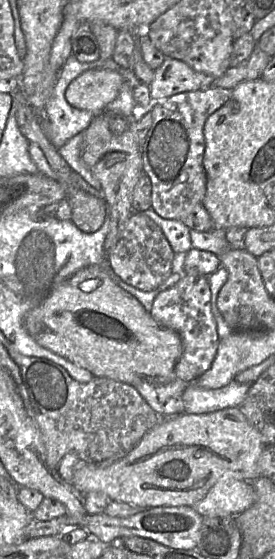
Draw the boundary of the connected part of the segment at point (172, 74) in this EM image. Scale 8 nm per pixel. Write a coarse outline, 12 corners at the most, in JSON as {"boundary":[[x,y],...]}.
{"boundary":[[181,60],[154,70],[150,96],[159,103],[179,93],[214,86],[215,79]]}

